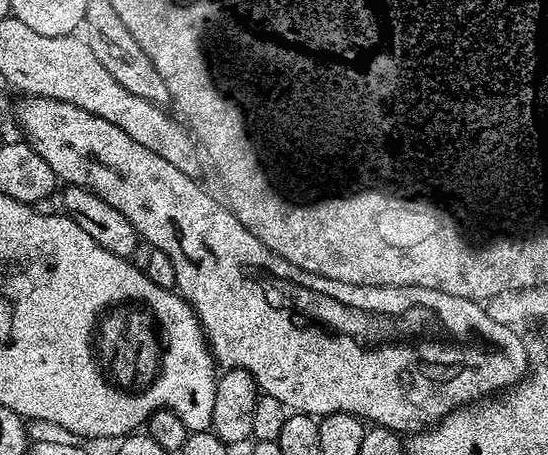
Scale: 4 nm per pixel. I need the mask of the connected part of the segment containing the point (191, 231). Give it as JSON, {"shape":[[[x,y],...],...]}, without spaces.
{"shape":[[[24,96],[16,106],[16,122],[24,129],[23,141],[50,164],[57,179],[61,183],[81,186],[90,192],[94,192],[110,208],[118,208],[126,220],[130,220],[137,235],[149,243],[151,249],[166,252],[174,263],[174,276],[176,277],[175,289],[180,297],[186,299],[192,305],[192,311],[200,326],[204,329],[204,336],[209,350],[217,367],[224,370],[245,370],[254,376],[257,387],[262,388],[263,393],[274,394],[289,411],[297,414],[311,414],[323,416],[325,414],[355,414],[361,420],[378,426],[395,428],[401,435],[411,436],[419,434],[442,421],[447,414],[458,410],[462,406],[481,401],[489,396],[499,395],[509,388],[517,385],[529,373],[528,350],[524,342],[519,338],[517,331],[511,326],[503,326],[495,320],[490,320],[485,307],[479,301],[463,298],[462,296],[450,296],[450,292],[438,292],[430,288],[418,288],[417,286],[359,286],[358,284],[342,284],[342,280],[330,280],[326,276],[318,276],[306,272],[302,266],[295,266],[278,256],[266,244],[251,234],[242,223],[236,219],[236,215],[223,201],[211,198],[195,181],[193,175],[182,172],[170,164],[170,160],[162,160],[158,152],[150,152],[150,148],[142,148],[138,140],[126,136],[122,128],[110,124],[110,120],[102,120],[86,108],[78,108],[74,104],[66,104],[62,100],[53,98],[40,98],[37,96]]]}

